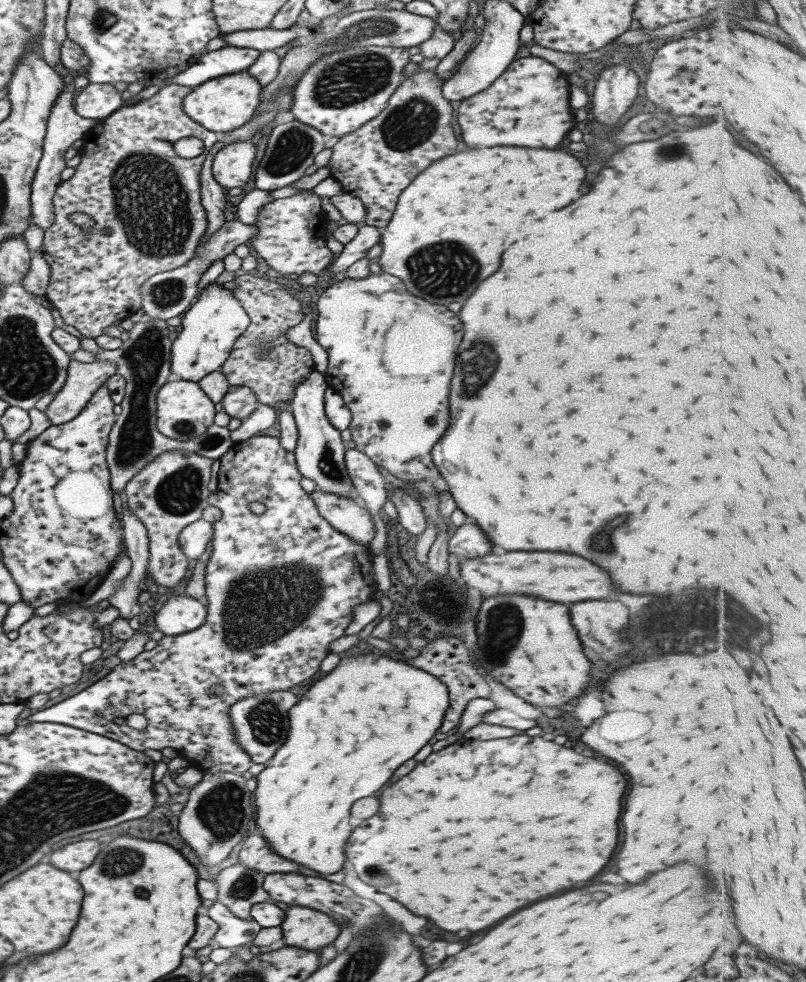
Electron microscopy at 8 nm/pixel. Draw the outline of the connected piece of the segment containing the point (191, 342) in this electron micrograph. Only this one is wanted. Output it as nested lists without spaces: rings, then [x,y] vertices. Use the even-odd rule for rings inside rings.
[[[210,283],[181,318],[182,330],[171,349],[171,379],[198,382],[221,368],[230,356],[236,339],[248,328],[250,317],[232,290],[223,284]]]

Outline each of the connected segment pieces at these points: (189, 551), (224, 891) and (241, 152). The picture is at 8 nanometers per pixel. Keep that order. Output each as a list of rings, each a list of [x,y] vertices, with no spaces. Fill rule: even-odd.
[[[198,519],[182,529],[179,536],[179,545],[184,555],[190,559],[200,559],[214,536],[213,524]]]
[[[240,862],[228,866],[217,874],[217,900],[225,904],[234,916],[252,920],[250,908],[269,897],[263,887],[265,874],[246,868]]]
[[[249,140],[224,146],[214,155],[210,170],[212,180],[226,190],[243,187],[254,172],[256,152],[256,146]]]

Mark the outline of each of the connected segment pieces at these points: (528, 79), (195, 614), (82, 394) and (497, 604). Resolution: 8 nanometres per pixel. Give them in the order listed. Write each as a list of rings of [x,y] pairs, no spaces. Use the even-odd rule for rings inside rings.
[[[537,56],[514,59],[506,71],[485,90],[460,102],[458,124],[470,148],[526,146],[556,148],[574,126],[570,114],[568,74]]]
[[[168,596],[164,606],[156,614],[156,630],[166,636],[178,636],[200,628],[207,618],[207,604],[192,596]]]
[[[71,359],[64,386],[44,411],[52,425],[74,420],[85,408],[92,395],[102,384],[118,372],[114,361],[100,360],[89,363]]]
[[[496,596],[484,600],[476,626],[474,667],[490,670],[488,676],[496,678],[506,688],[510,686],[516,696],[526,696],[528,704],[558,708],[562,714],[560,706],[578,698],[588,688],[592,668],[577,630],[570,624],[568,610],[568,605],[528,596]],[[530,696],[538,696],[538,702],[530,702]]]

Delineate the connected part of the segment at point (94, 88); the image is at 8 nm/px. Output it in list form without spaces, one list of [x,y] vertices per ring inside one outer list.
[[[90,83],[76,96],[75,112],[92,120],[106,118],[123,107],[122,94],[113,84]]]

